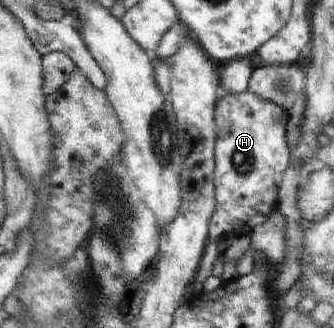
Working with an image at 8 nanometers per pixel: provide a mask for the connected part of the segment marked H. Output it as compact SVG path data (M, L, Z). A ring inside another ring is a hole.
M250 91L241 93L220 93L215 108L217 135L215 140L215 209L209 220L209 241L220 241L220 236L230 232L250 233L253 228L264 224L268 214L276 209L279 202L279 188L284 171L292 164L288 143L286 143L286 126L288 112L282 107L253 95Z

